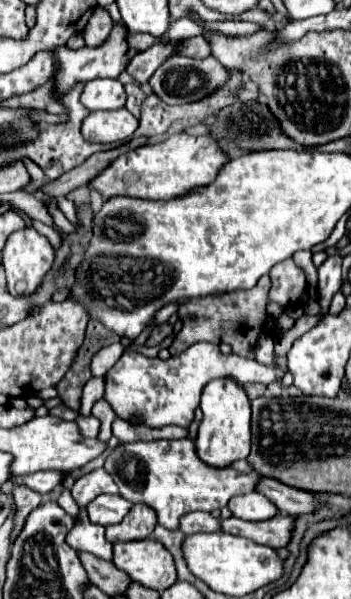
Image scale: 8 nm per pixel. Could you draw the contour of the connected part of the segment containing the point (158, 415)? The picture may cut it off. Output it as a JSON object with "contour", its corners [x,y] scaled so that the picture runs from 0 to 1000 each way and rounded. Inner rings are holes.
{"contour":[[[556,573],[516,593],[499,593],[476,603],[425,599],[396,586],[356,586],[350,596],[316,613],[299,626],[299,656],[293,666],[316,676],[316,683],[345,699],[402,696],[425,713],[470,713],[470,710],[516,710],[538,713],[550,703],[556,683],[567,679],[567,666],[578,646],[630,629],[670,633],[681,643],[698,639],[778,639],[806,633],[806,616],[783,616],[749,609],[721,599],[698,599],[681,593],[630,593],[624,579],[607,573]]]}

